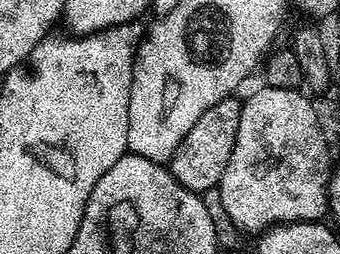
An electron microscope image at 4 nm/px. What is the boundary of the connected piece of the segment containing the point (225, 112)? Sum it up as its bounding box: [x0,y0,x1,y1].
[169,96,243,192]

